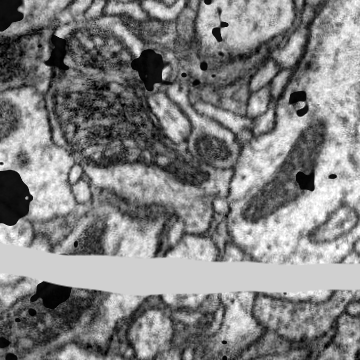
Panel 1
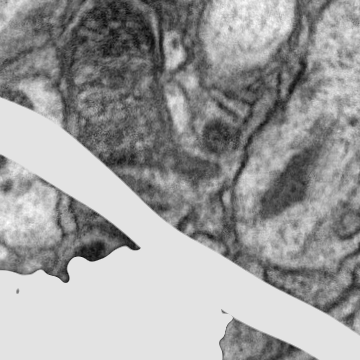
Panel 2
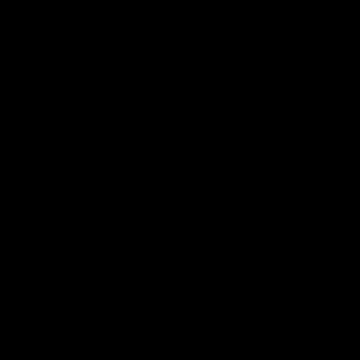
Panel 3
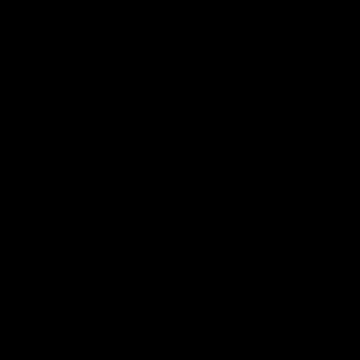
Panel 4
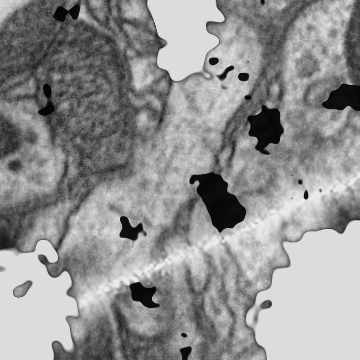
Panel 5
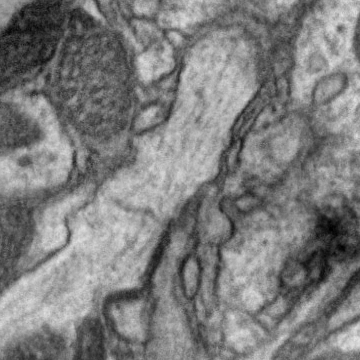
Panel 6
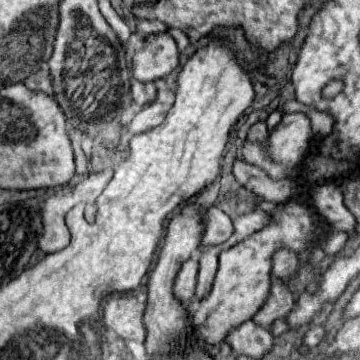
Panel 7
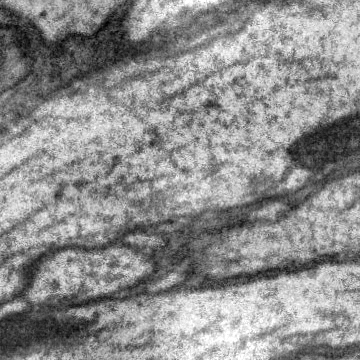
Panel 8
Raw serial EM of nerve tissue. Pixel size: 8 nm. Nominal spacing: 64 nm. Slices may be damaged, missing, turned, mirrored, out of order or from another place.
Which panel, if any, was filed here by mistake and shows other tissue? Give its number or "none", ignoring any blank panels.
8

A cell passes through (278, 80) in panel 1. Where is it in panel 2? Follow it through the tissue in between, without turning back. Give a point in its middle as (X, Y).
(285, 87)

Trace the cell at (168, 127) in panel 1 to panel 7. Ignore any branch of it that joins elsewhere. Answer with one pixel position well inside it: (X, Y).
(154, 114)

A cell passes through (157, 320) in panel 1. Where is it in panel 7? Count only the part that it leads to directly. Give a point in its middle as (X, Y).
(125, 315)

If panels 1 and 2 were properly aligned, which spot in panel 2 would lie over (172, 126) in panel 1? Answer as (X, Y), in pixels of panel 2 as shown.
(182, 118)

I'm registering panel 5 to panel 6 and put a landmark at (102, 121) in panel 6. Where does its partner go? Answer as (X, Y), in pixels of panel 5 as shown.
(94, 125)

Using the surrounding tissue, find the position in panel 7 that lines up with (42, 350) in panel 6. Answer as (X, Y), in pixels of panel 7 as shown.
(42, 350)

